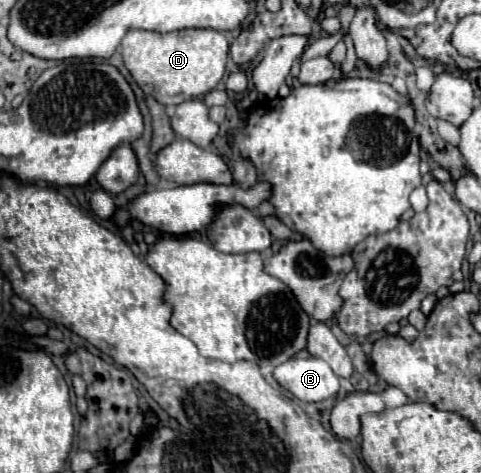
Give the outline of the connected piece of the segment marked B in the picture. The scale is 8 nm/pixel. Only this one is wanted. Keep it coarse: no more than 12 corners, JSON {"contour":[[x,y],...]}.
{"contour":[[292,357],[274,377],[296,399],[324,401],[338,377],[322,359]]}

